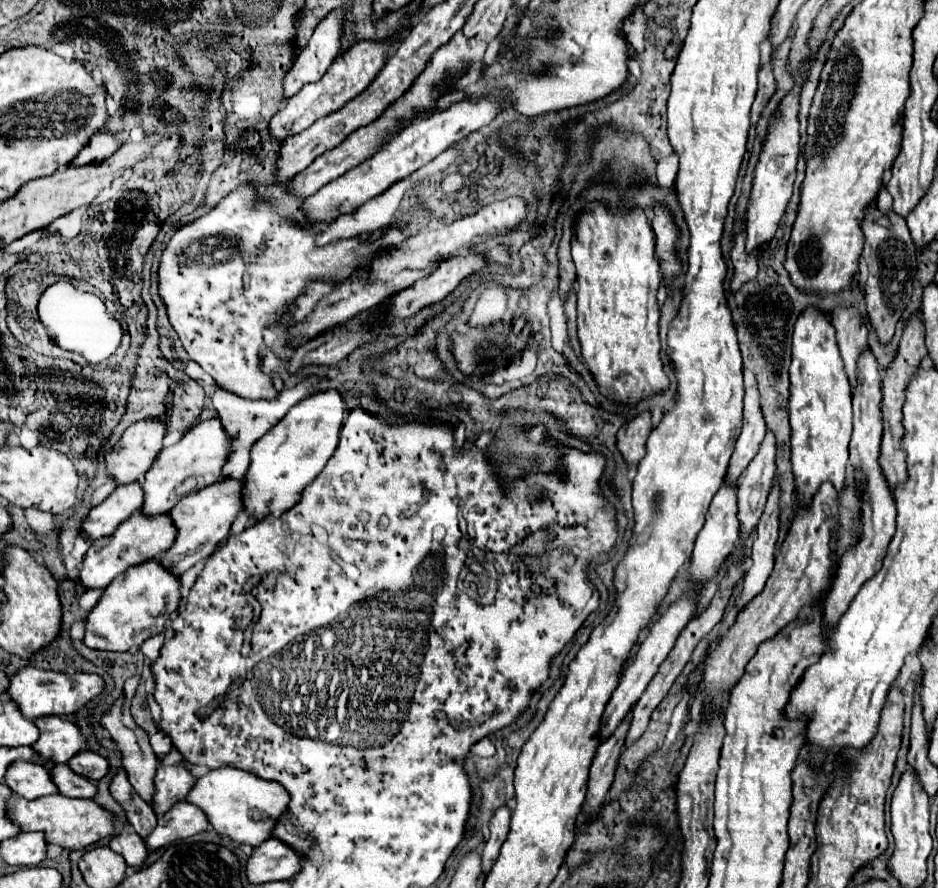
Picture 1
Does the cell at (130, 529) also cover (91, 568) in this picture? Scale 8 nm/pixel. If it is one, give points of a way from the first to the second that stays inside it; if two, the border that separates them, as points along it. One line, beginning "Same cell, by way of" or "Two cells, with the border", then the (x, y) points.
Same cell, by way of (100, 569)

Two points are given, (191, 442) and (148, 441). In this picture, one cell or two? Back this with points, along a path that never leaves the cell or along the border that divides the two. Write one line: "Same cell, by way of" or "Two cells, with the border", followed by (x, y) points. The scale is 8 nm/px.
Two cells, with the border (142, 481), (143, 476), (148, 472), (148, 469), (152, 467), (152, 463), (156, 460), (158, 453), (160, 453), (160, 451), (163, 449)

